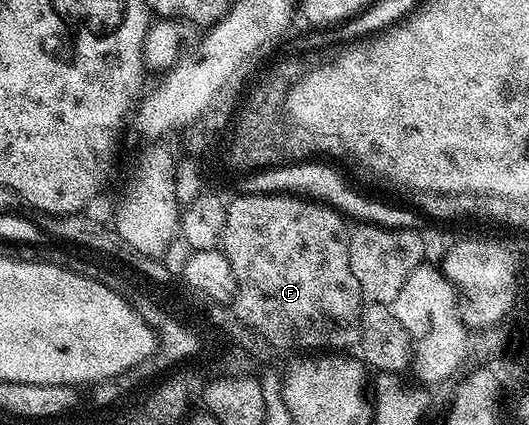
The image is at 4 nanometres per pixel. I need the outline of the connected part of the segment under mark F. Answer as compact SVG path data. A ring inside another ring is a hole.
M252 193L250 195L238 194L231 204L225 205L226 221L222 231L222 243L220 251L226 256L228 262L234 267L238 274L239 298L238 311L245 317L254 328L261 329L270 340L277 344L289 344L293 350L299 348L346 348L355 343L358 322L362 315L364 301L360 294L360 286L356 277L352 274L352 262L348 262L348 246L350 238L348 235L347 221L342 213L338 212L329 204L323 204L313 198L303 198L297 194Z

